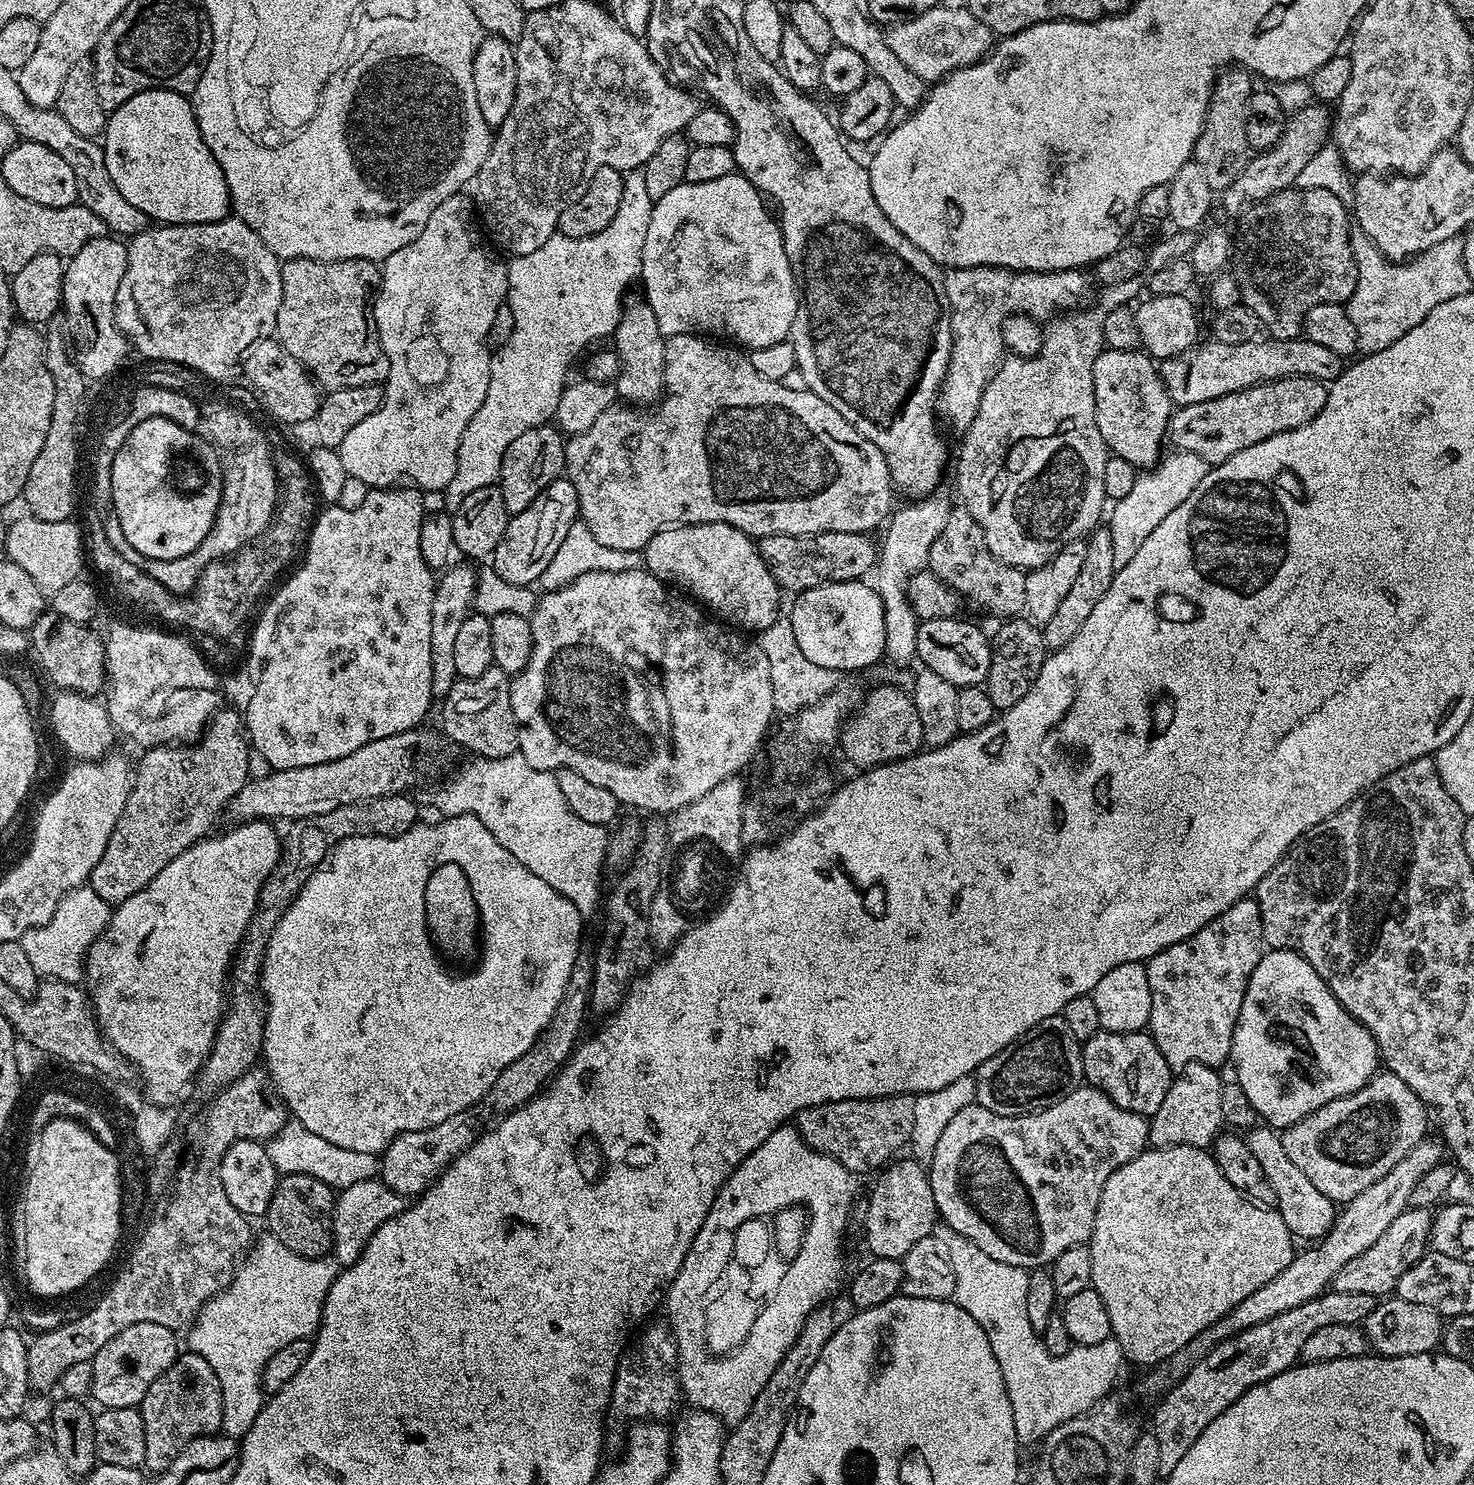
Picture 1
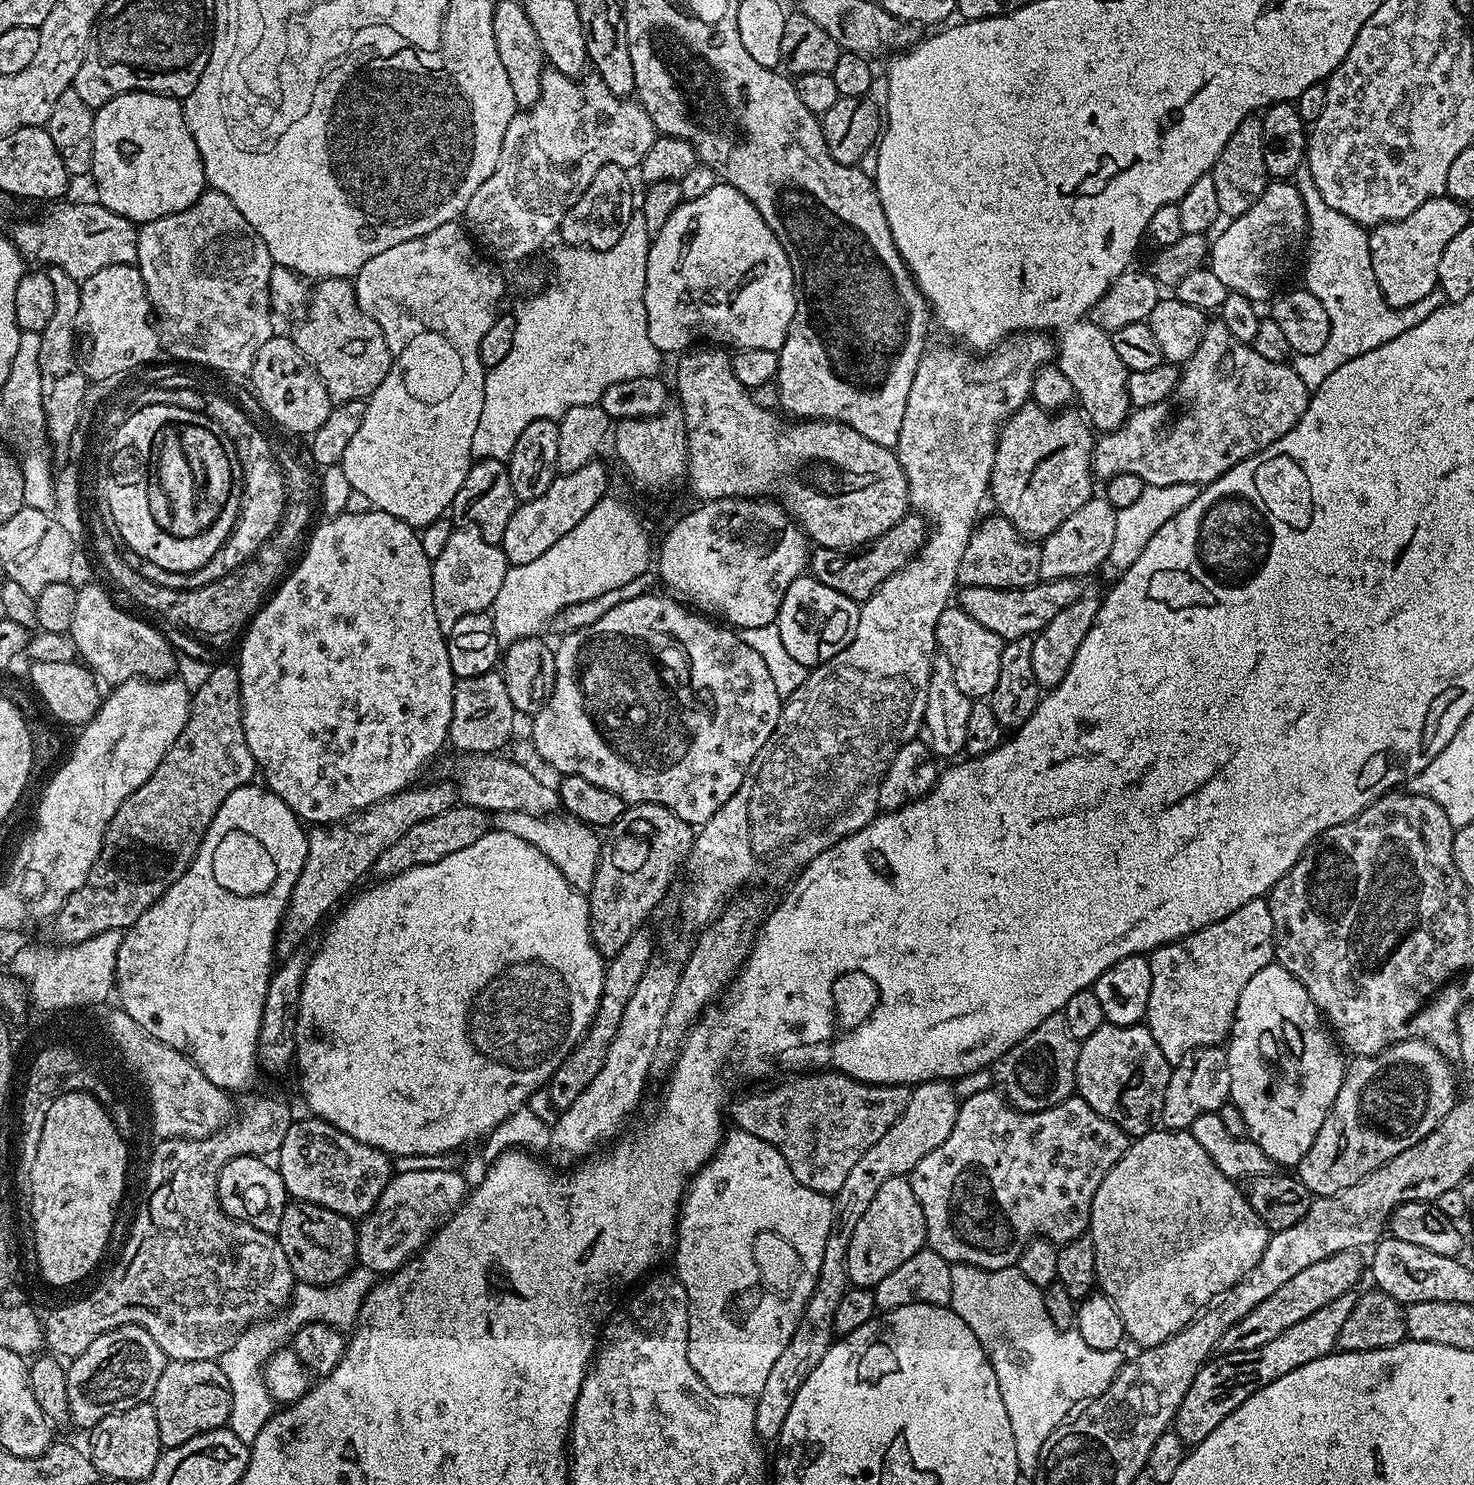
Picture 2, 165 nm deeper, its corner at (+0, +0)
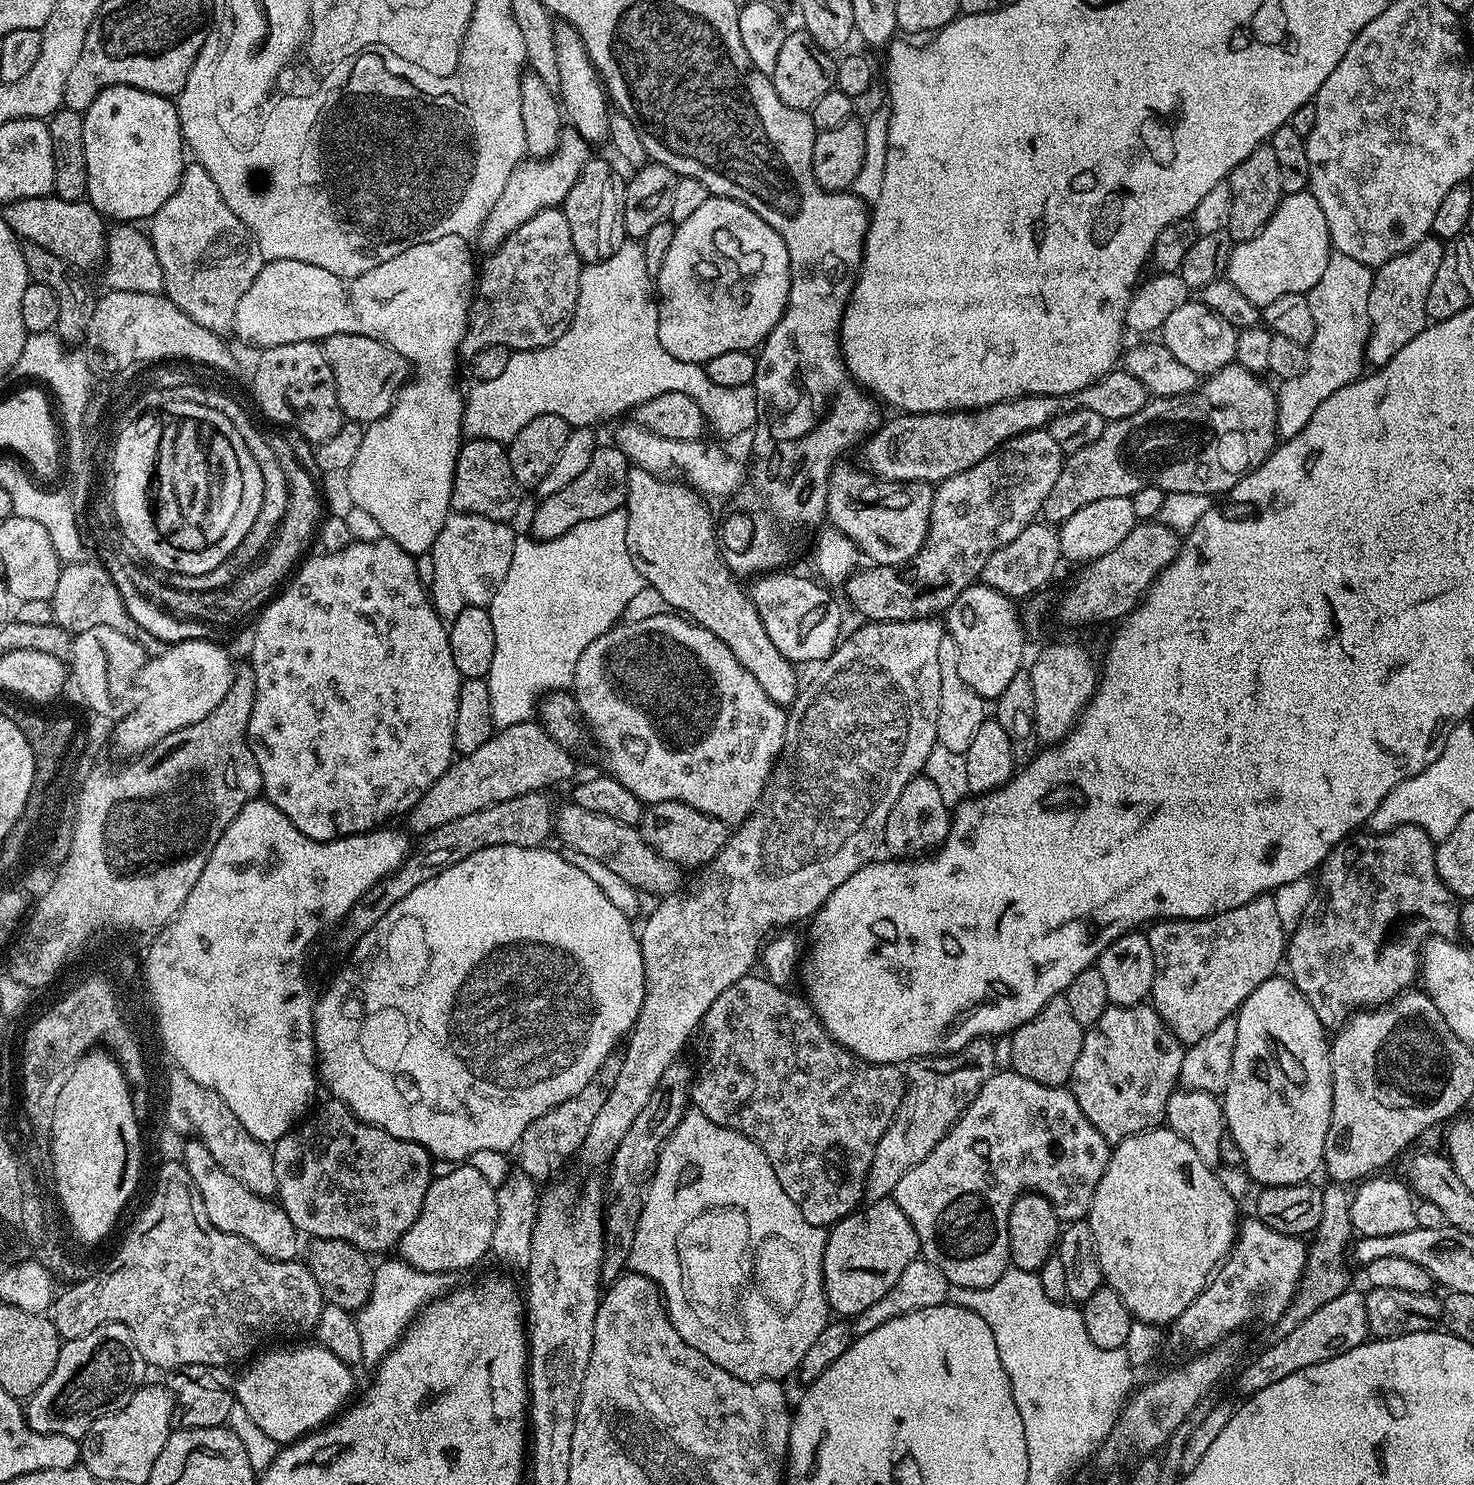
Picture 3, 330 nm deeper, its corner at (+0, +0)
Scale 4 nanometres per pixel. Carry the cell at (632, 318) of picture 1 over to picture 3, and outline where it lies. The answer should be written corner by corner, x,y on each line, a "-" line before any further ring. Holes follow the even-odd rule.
637,466
629,467
626,550
630,550
634,570
638,570
638,574
649,589
653,588
669,604
667,605
669,609
683,614
693,624
700,624
706,630
710,630
710,634
726,642
730,654
734,654
734,658
738,658
741,666
750,670
750,674
754,674
758,686
766,690
766,694
774,703
790,706
795,702
798,691
795,672
797,669
793,661
786,659
778,650
778,646
770,642
766,626
762,626
762,618
754,606
751,595
745,589
744,592
740,589
741,581
736,573
728,568
721,541
718,539
717,521
712,521
712,512
703,503
707,504
691,488
675,479
655,476

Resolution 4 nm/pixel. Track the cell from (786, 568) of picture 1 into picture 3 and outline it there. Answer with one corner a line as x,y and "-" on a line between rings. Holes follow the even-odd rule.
1039,428
1010,438
993,455
970,466
970,470
962,470
940,481
932,493
932,521
928,527
928,537
916,557
903,566
872,564
868,568
857,567
846,581
848,598
853,606
860,610
863,619
868,622
927,620
947,613
954,598
980,580
982,566
986,566
990,554
994,554
994,550
1006,542
1014,542
1014,538
1018,538
1018,534
1022,534
1022,530
1026,530
1026,526
1041,515
1046,494
1050,494
1054,482
1058,482
1065,459
1064,447
1054,442
1054,434
1050,434
1047,428

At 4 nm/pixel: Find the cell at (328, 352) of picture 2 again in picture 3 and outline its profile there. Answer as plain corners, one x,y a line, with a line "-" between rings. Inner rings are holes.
334,334
322,342
330,366
334,370
334,382
338,390
338,406
344,411
344,419
365,426
373,424
392,409
396,394
410,376
410,365
402,354
374,338
358,334

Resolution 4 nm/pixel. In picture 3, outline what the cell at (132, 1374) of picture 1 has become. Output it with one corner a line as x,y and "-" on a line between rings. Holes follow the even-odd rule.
103,1324
82,1338
63,1341
58,1362
42,1386
23,1405
29,1426
42,1434
82,1438
98,1418
114,1414
145,1383
146,1365
125,1324

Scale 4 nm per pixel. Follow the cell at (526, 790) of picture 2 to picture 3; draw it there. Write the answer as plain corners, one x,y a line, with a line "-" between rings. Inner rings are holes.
565,802
554,812
554,832
565,844
565,849
587,854
594,862
602,862
618,878
625,880
637,893
649,892
655,898
667,898
679,893
681,869
662,858
645,842
639,827
623,824
614,818
606,818
606,814
594,814
594,810
582,810
582,806

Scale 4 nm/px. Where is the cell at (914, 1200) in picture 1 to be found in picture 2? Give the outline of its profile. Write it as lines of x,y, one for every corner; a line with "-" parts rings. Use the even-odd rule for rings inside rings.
895,1176
882,1182
878,1194
874,1194
870,1207
858,1226
854,1226
854,1238
850,1238
850,1250
846,1250
846,1270
849,1285
858,1288
875,1289
886,1274
898,1270
906,1258
914,1258
921,1248
925,1247
926,1218
922,1218
922,1206
918,1206
918,1198
914,1198
912,1181
908,1176

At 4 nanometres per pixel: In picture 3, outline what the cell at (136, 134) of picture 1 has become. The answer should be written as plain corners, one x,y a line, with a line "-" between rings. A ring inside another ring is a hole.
114,86
94,98
83,118
88,203
112,222
147,221
180,188
184,173
186,145
177,105
166,96

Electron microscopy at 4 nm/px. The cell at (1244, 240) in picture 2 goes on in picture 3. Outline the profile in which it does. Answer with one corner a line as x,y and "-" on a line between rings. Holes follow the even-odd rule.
1310,190
1287,194
1274,210
1270,222
1266,222
1254,238
1239,241
1233,247
1226,278
1262,310
1282,298
1282,294
1309,292
1318,278
1322,278
1333,251
1330,226
1326,226
1326,214
1322,214
1318,198
1314,198

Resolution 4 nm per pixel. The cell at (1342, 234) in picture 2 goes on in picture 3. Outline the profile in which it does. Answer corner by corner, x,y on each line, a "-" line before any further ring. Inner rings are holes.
1333,251
1332,256
1326,262
1326,270
1322,278
1318,278
1316,285
1306,293
1310,302
1310,311
1314,313
1314,338
1308,345
1308,365
1298,378
1290,378
1279,385
1276,392
1276,431
1284,440
1294,438
1304,429
1306,422
1314,418
1314,410
1330,394
1334,394
1342,386
1352,384
1360,379
1366,368
1364,347
1368,345
1368,336
1372,331
1372,319
1368,316
1368,299
1372,289
1373,269
1367,268
1362,262
1354,262
1354,258
1346,258
1346,254

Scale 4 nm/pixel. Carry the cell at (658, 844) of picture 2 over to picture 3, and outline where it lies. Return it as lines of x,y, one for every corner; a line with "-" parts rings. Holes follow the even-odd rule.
673,800
647,805
638,827
645,842
681,870
696,868
699,864
711,865
714,857
726,846
730,835
729,825
723,824
718,818

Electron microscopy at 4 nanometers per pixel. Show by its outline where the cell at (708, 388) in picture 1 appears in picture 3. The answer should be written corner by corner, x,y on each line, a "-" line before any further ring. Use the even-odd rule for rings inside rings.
837,463
828,475
826,516
831,527
846,534
872,564
907,564
928,537
933,485
881,480
863,467
844,463

